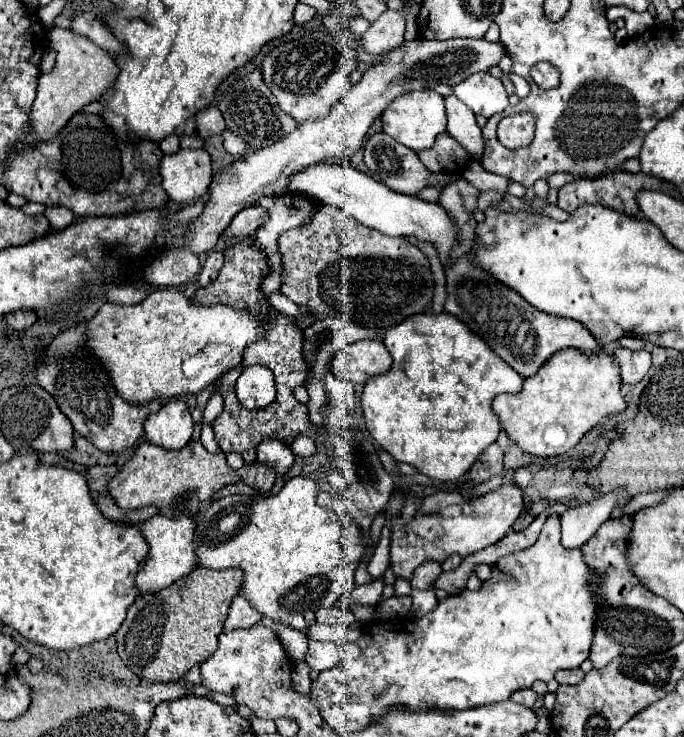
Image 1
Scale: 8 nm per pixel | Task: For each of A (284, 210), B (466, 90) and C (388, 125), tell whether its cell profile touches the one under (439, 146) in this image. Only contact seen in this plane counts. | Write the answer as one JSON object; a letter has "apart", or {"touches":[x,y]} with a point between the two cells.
{"A":"apart","B":"apart","C":{"touches":[433,142]}}

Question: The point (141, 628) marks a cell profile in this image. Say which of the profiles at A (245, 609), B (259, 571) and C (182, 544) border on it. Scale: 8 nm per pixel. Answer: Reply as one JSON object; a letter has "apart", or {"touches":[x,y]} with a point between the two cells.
{"A":{"touches":[227,610]},"B":{"touches":[224,569]},"C":{"touches":[167,586]}}

